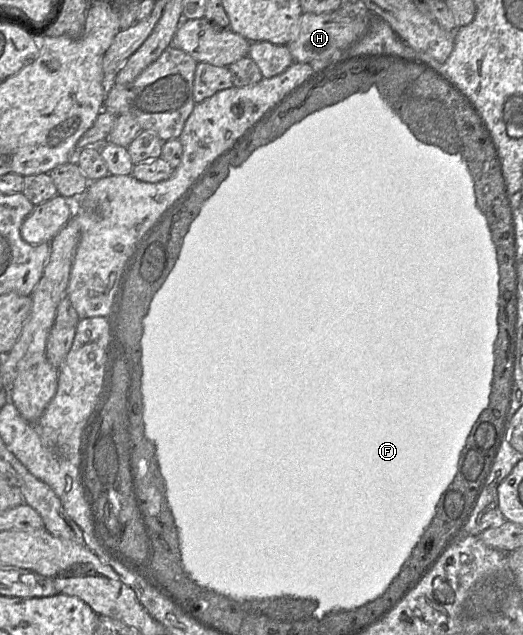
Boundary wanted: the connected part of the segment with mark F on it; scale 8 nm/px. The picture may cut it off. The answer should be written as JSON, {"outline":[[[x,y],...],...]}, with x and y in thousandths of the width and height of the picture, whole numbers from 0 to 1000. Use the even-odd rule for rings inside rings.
{"outline":[[[719,137],[593,180],[533,219],[488,236],[465,260],[440,268],[434,282],[390,321],[354,372],[333,422],[289,476],[275,502],[272,532],[279,682],[300,702],[323,791],[340,831],[348,887],[361,906],[384,923],[453,946],[539,937],[600,942],[608,946],[600,962],[604,973],[618,972],[637,959],[679,957],[727,939],[759,906],[824,820],[841,780],[870,750],[878,713],[902,669],[933,636],[945,569],[943,540],[950,528],[952,441],[946,387],[929,343],[910,324],[901,277],[883,247],[855,243],[834,230],[797,220]]]}

